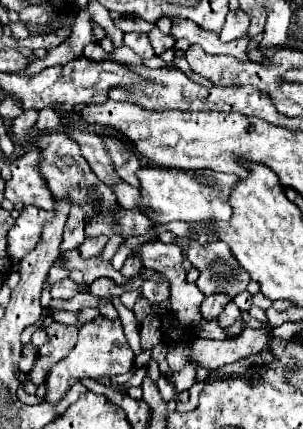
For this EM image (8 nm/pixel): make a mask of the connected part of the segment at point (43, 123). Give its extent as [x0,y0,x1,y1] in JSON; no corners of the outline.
[36,110,60,132]

